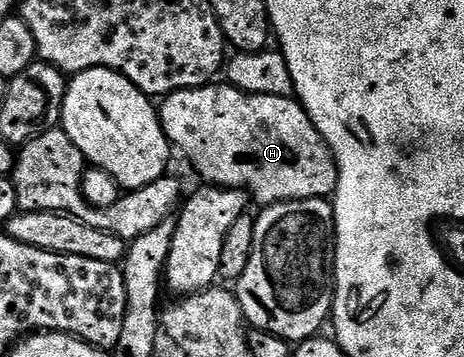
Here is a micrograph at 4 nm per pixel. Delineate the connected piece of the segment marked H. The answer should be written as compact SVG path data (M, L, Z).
M212 82L205 85L204 88L186 88L185 90L170 92L168 96L162 97L157 111L159 113L159 121L163 127L164 134L167 135L167 139L171 141L172 145L178 151L180 148L191 159L192 166L207 179L204 181L208 185L218 186L220 188L237 188L240 192L250 197L254 203L256 200L259 206L280 204L286 200L308 200L309 198L317 198L318 196L331 198L335 195L335 188L339 184L339 166L335 163L334 156L331 155L331 147L325 142L325 138L321 138L317 126L313 126L309 114L303 109L303 105L299 103L298 99L289 96L249 94L248 92L242 92L236 88L232 88L226 82Z

